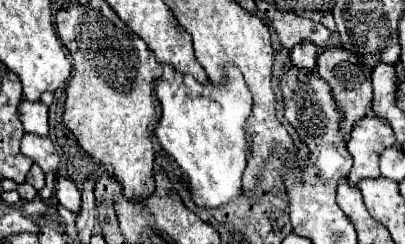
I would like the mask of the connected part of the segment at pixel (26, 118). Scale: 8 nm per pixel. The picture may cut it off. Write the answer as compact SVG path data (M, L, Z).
M22 100L18 112L20 112L22 126L28 134L48 136L48 108L40 100L36 102Z

